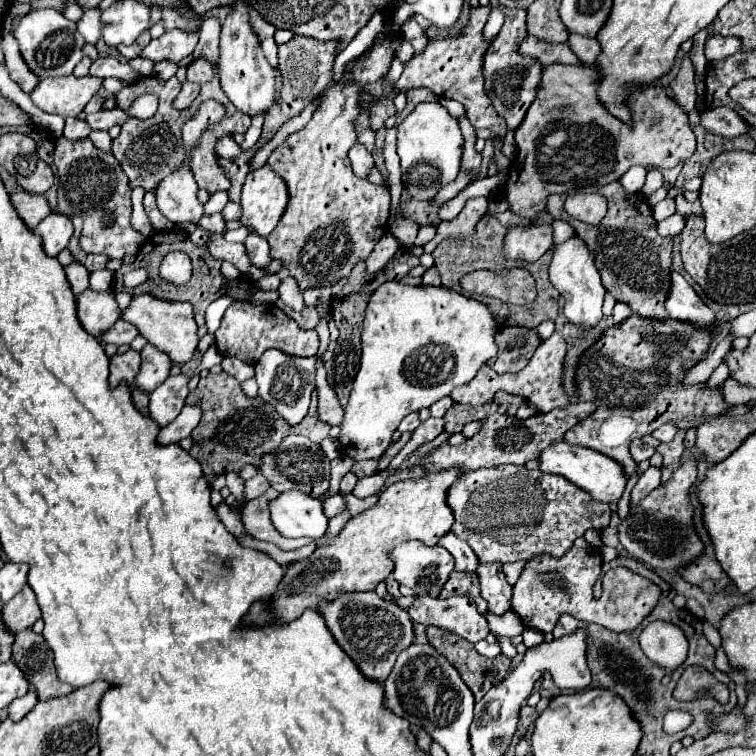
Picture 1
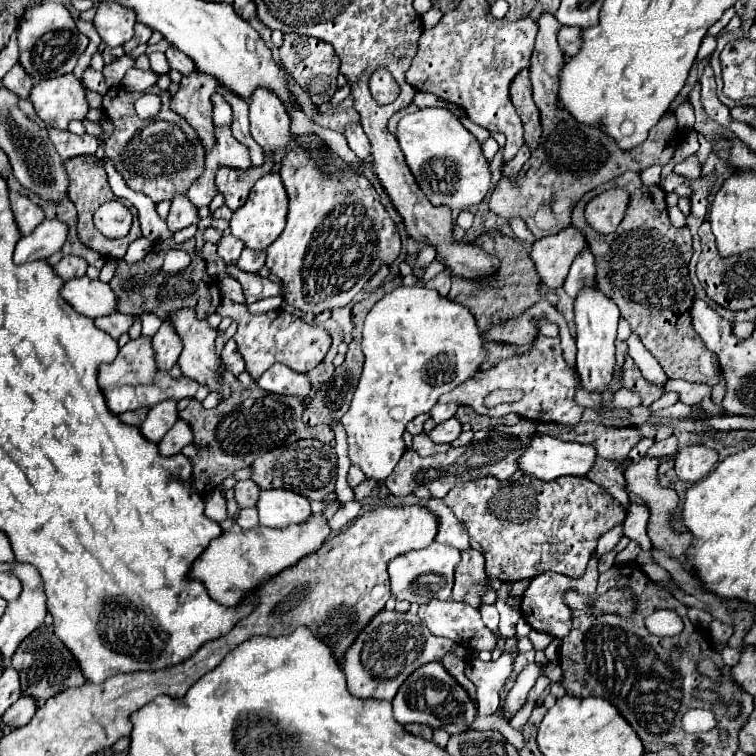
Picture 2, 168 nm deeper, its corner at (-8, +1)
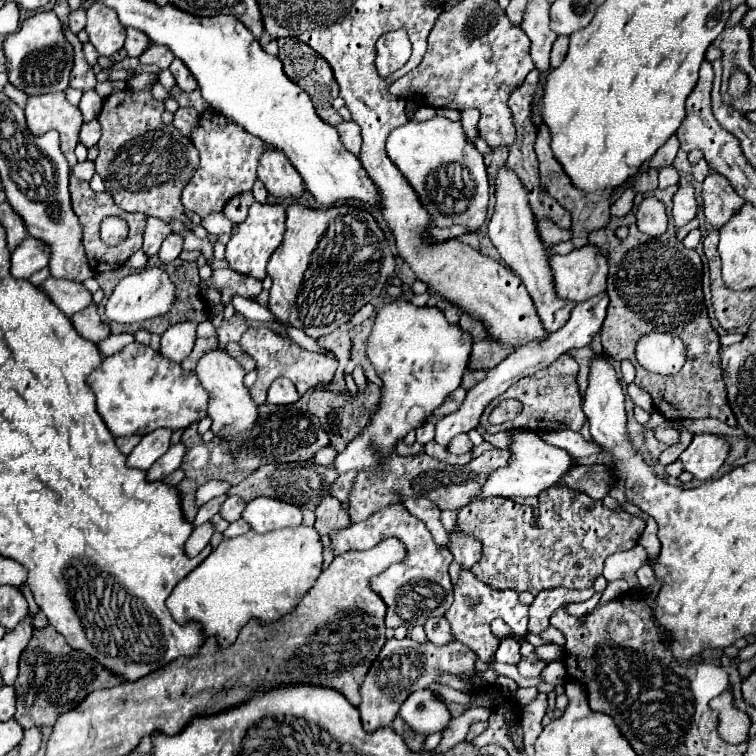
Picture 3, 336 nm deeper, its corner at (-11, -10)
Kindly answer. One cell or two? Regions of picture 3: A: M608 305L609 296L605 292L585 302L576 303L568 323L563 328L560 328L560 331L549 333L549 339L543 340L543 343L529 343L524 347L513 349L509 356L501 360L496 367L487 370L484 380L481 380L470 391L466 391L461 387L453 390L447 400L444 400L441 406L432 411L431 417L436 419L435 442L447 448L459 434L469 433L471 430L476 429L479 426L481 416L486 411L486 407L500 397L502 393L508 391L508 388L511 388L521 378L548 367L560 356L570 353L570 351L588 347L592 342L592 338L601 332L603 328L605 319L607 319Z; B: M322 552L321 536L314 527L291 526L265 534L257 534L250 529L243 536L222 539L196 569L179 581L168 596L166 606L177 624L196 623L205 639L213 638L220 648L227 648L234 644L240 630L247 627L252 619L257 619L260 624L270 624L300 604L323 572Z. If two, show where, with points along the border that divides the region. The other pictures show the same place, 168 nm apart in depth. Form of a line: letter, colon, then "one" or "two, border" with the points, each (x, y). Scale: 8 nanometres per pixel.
A: two, border (467, 391), (464, 399), (453, 412), (436, 420)
B: one

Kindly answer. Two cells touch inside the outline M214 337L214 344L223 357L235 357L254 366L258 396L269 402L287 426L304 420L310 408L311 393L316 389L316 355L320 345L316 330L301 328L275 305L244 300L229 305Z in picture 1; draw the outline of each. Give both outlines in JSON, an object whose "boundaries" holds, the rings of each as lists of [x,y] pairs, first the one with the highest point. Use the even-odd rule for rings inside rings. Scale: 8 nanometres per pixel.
{"boundaries":[[[[246,300],[234,301],[229,305],[214,337],[214,344],[223,357],[238,358],[250,366],[257,364],[266,350],[280,350],[289,356],[316,357],[320,345],[316,330],[301,328],[293,318],[275,305],[258,305]]],[[[266,350],[254,365],[258,396],[269,402],[277,416],[286,421],[287,426],[300,424],[307,416],[310,399],[316,389],[316,357],[289,356],[280,350]]]]}

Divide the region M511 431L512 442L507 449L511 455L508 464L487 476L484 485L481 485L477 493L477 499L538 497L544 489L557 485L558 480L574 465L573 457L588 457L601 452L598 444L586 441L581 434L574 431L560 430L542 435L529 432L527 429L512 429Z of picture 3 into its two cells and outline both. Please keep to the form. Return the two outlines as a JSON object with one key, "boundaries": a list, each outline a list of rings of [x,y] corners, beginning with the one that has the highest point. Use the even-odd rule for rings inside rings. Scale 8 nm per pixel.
{"boundaries":[[[[512,429],[511,431],[512,442],[507,449],[511,455],[508,464],[487,476],[484,485],[481,485],[481,489],[477,493],[477,499],[538,497],[538,494],[544,489],[557,485],[558,480],[574,465],[573,457],[570,457],[568,452],[556,448],[554,445],[546,444],[538,433],[529,432],[527,429]]],[[[560,430],[540,435],[546,444],[556,446],[568,452],[570,457],[588,457],[601,452],[600,446],[592,441],[586,441],[581,434],[569,430]]]]}

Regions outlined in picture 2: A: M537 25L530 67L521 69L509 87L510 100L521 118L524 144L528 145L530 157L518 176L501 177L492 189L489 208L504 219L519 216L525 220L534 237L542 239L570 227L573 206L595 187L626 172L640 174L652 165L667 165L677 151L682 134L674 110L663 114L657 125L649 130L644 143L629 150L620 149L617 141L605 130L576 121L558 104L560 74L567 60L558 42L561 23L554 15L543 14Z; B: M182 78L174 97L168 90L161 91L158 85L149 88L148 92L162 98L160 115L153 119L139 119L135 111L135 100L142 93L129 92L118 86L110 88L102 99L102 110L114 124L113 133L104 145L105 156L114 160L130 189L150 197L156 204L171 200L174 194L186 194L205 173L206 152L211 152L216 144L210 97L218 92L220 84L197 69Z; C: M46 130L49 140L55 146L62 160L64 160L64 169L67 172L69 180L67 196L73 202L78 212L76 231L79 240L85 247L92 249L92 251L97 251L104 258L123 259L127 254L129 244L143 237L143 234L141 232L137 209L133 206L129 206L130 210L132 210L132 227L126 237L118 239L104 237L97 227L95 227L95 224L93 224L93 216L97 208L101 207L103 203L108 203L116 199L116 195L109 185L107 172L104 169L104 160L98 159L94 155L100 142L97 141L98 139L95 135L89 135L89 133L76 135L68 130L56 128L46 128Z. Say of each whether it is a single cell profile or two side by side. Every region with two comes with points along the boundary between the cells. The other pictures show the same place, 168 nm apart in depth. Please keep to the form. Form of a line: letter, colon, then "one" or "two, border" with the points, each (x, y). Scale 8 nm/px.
A: two, border (528, 68), (531, 95), (539, 112), (541, 127), (537, 145), (530, 151)
B: two, border (172, 97), (169, 106), (186, 120), (206, 151)
C: two, border (93, 154), (78, 154), (64, 160)

